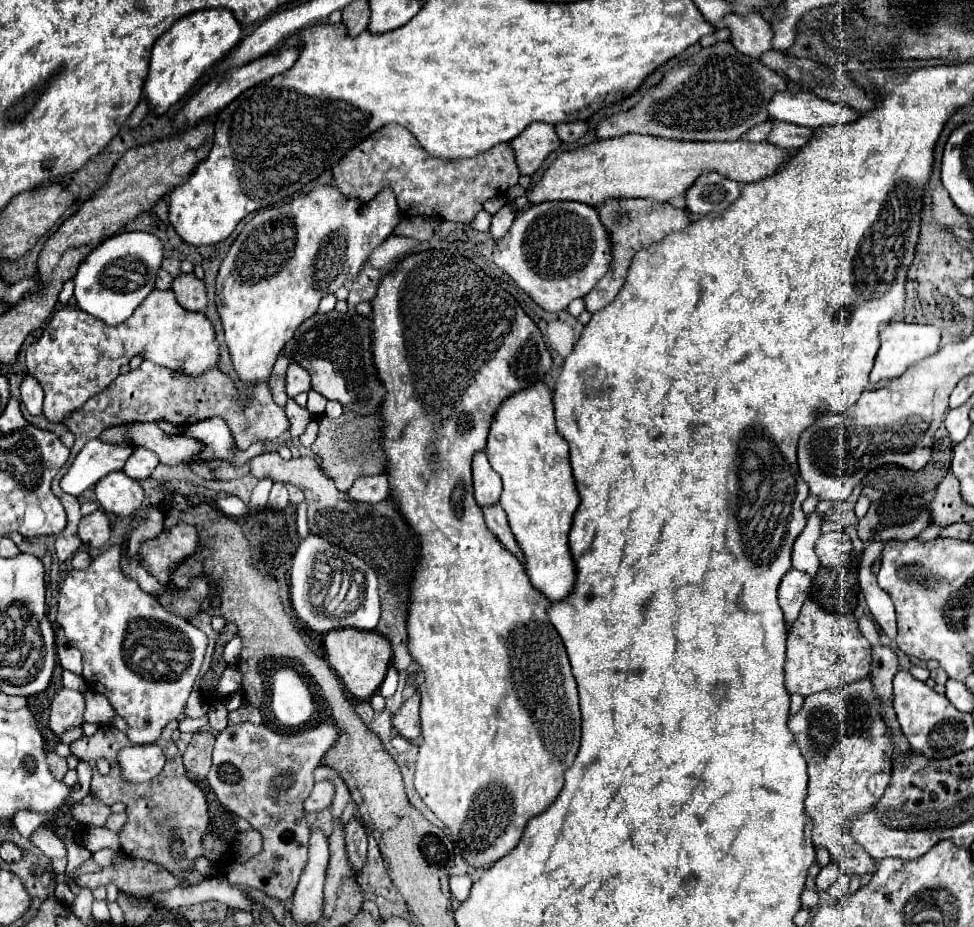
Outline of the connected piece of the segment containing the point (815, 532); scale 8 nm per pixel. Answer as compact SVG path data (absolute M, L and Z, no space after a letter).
M812 513L808 517L808 525L800 533L800 537L796 539L794 549L792 549L792 565L798 571L804 571L806 575L810 575L812 579L818 575L818 567L820 567L820 561L814 553L814 543L820 537L820 525L822 525L820 515Z

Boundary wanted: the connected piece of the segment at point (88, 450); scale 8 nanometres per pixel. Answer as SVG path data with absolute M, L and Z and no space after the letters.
M92 439L74 459L68 473L62 477L62 491L78 497L86 489L94 487L98 479L108 475L108 471L118 471L124 467L124 461L132 453L132 447L110 445L102 439Z

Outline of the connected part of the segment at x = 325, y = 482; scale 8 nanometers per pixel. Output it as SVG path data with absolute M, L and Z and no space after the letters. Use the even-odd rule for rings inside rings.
M268 451L250 461L250 471L258 479L272 477L273 482L284 481L300 487L308 501L310 533L320 535L334 545L342 545L348 553L360 555L360 559L364 559L378 573L382 617L376 631L390 641L392 663L398 667L398 671L406 669L412 663L412 655L408 653L406 617L410 603L410 583L414 579L416 563L420 559L420 547L416 535L412 533L412 527L402 517L398 505L394 501L380 501L378 505L370 505L348 499L348 493L338 491L332 479L328 479L328 475L320 471L320 465L310 457L296 457L284 461L276 451Z

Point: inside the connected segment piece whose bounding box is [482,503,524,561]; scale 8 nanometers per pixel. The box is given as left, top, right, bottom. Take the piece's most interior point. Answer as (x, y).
(494, 516)

